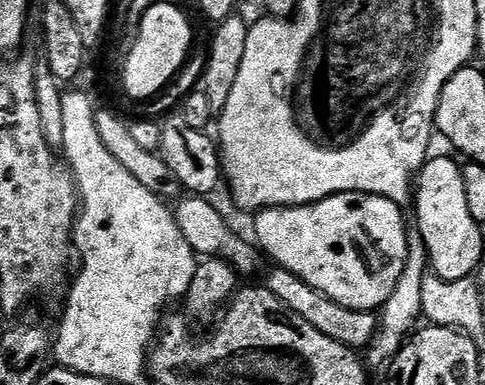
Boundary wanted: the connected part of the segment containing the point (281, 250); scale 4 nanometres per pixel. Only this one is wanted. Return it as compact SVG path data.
M358 191L332 195L302 207L266 207L255 215L256 242L264 254L266 251L273 258L276 266L286 267L307 281L307 285L331 297L331 301L351 309L376 312L385 306L391 293L395 293L395 285L399 285L399 277L403 277L403 269L407 265L407 233L410 228L405 224L401 211L402 208L387 197L364 195Z

